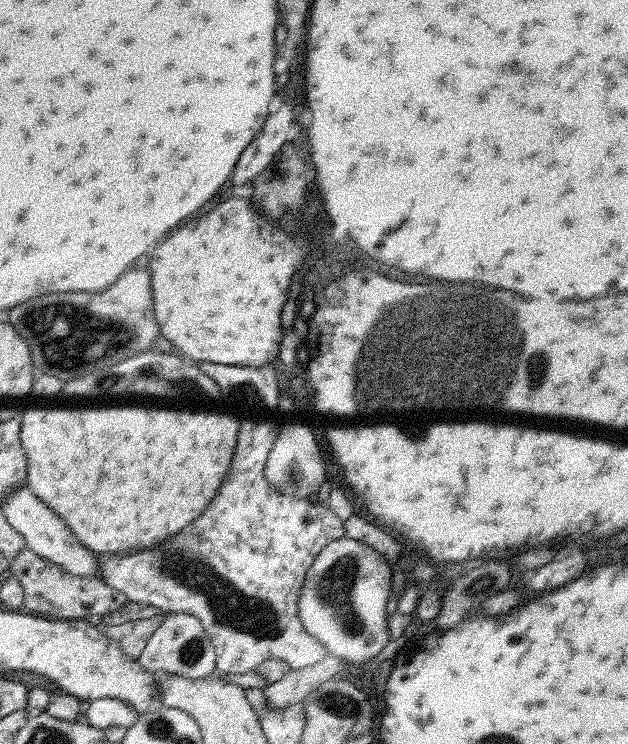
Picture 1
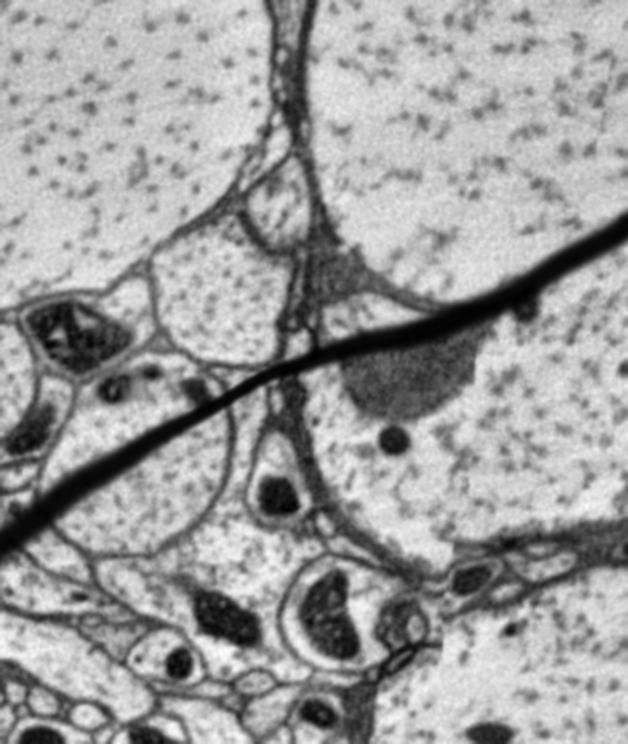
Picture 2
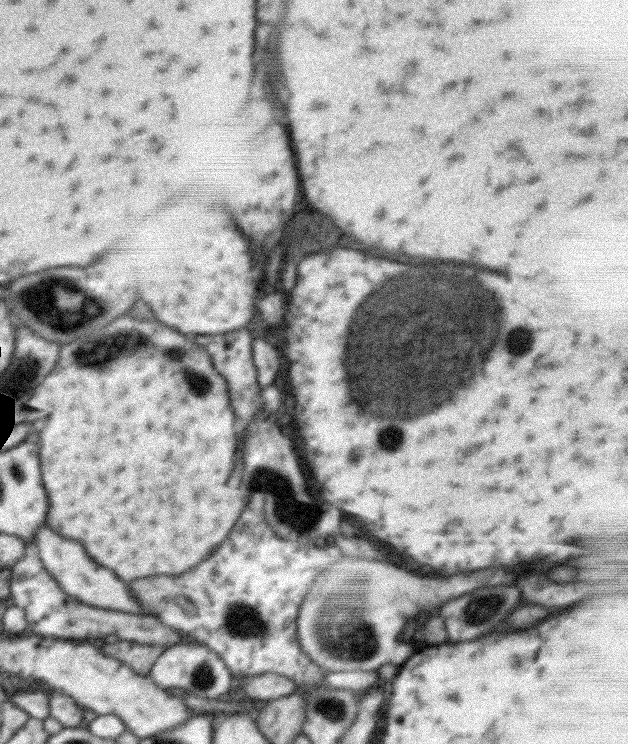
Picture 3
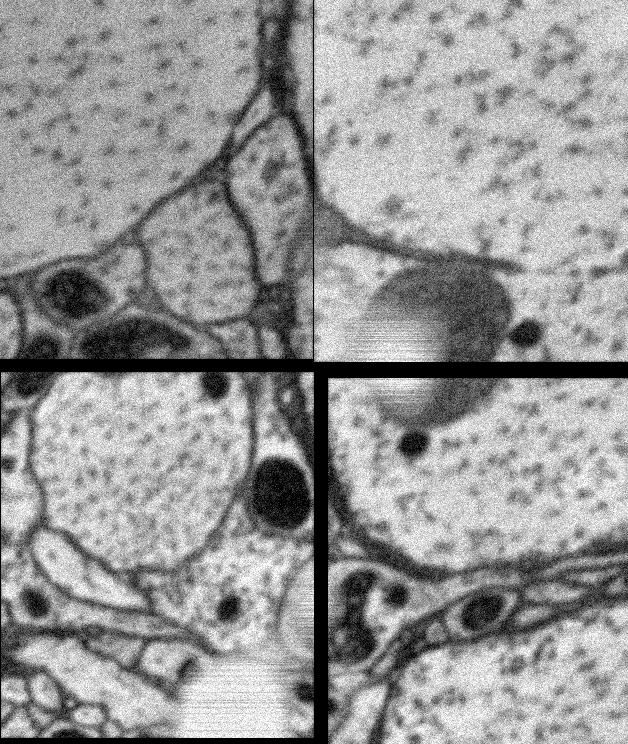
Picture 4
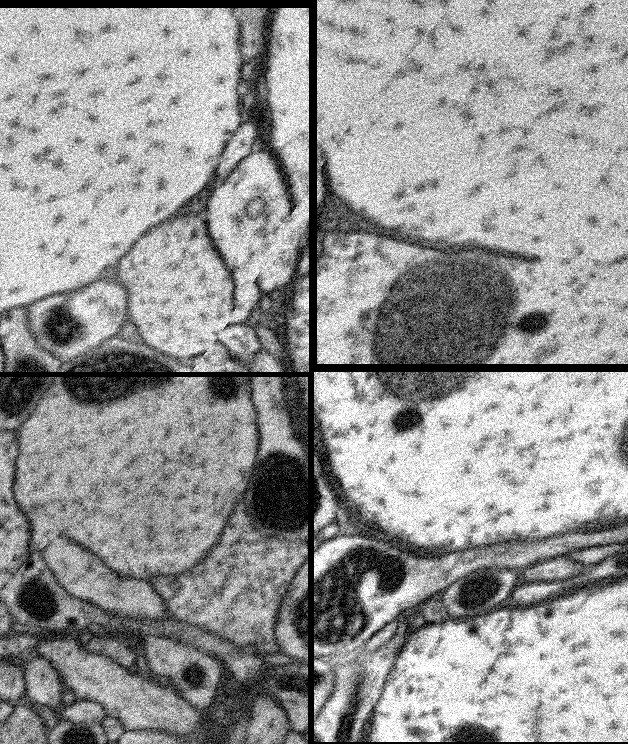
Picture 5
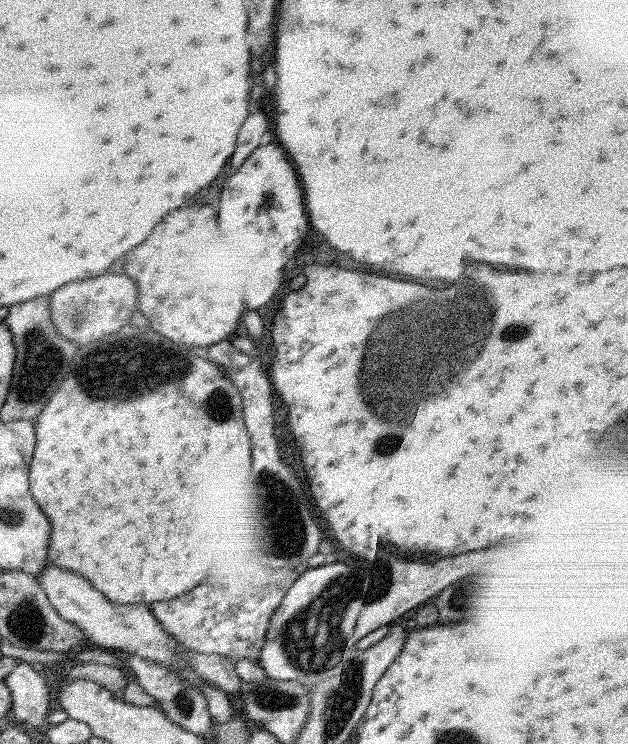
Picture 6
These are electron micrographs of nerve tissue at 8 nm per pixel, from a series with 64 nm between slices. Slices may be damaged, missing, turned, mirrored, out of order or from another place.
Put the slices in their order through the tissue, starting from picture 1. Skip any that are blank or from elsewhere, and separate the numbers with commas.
1, 2, 3, 4, 5, 6

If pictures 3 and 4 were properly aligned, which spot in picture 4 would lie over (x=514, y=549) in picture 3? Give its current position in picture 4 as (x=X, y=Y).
(x=514, y=550)

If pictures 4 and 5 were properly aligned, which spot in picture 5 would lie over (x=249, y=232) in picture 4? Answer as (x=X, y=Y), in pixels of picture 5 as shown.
(x=233, y=267)

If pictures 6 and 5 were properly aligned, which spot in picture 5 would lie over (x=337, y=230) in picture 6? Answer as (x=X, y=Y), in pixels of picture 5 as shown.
(x=354, y=196)

